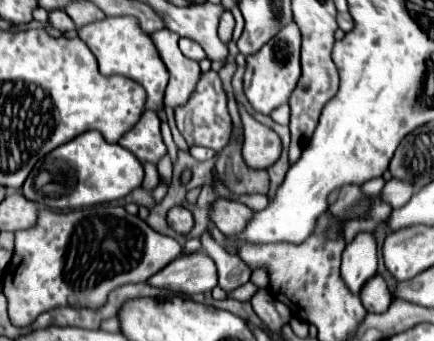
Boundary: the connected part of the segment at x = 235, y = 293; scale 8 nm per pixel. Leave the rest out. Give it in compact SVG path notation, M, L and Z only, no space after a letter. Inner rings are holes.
M247 282L247 284L243 284L243 286L239 286L239 288L231 290L231 292L227 292L227 298L235 298L235 300L241 300L241 302L247 302L247 300L251 300L251 296L253 296L257 290L259 290L259 288L257 288L253 282Z

